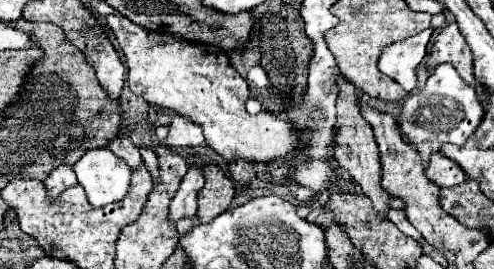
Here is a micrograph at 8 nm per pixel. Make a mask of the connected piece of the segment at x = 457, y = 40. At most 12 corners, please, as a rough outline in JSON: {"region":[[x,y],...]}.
{"region":[[455,23],[439,31],[425,63],[451,63],[475,87],[473,55]]}

